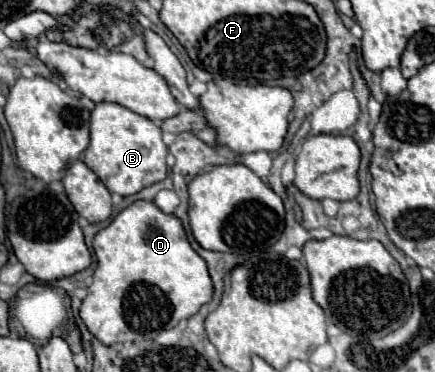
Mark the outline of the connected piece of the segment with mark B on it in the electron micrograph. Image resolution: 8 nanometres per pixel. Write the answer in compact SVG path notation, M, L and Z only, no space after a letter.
M100 102L90 114L90 146L84 152L84 164L104 182L110 192L132 196L142 188L166 178L168 148L162 142L160 126L120 104Z

